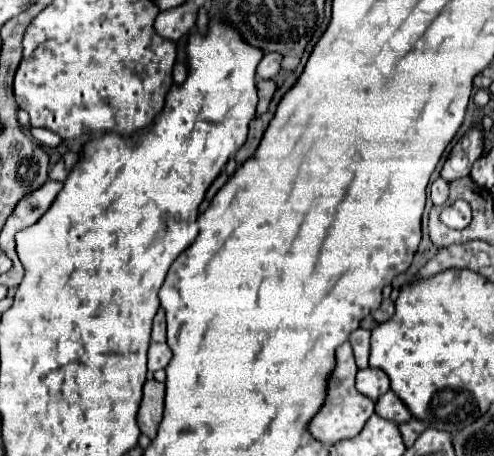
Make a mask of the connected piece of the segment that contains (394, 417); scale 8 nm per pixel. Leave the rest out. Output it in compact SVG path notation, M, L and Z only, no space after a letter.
M392 390L386 392L382 398L378 398L378 402L376 402L376 414L382 416L382 418L386 418L386 420L392 420L396 424L408 422L412 418L412 414L404 406L404 402Z

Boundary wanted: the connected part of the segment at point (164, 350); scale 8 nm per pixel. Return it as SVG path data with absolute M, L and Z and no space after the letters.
M152 342L148 348L148 372L156 372L164 368L170 360L170 348L166 344Z

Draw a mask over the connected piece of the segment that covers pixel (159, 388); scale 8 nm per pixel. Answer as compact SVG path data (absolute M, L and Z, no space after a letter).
M148 378L144 382L144 398L138 412L138 426L150 440L158 434L158 424L164 412L165 384Z

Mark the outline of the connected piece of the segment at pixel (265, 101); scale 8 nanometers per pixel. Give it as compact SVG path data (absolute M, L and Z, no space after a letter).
M258 80L256 86L258 86L258 108L256 108L256 116L262 116L268 110L268 106L270 106L270 100L274 96L276 84L272 80Z

